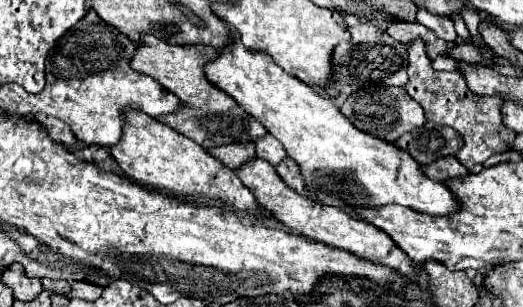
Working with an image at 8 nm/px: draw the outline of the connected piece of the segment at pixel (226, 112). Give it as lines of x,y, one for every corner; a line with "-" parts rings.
142,36
142,44
136,48
130,66
132,70
156,78
156,82
176,94
180,100
180,106
164,116
158,116
156,120
174,128
176,132
184,134
186,138
194,140
202,148
212,148
212,146
222,146
222,144
232,144
232,142
252,142
260,136
264,136
264,126
256,122
254,118
246,116
236,102
228,100
228,96
222,90
216,90
206,78
204,78
204,62
216,58
218,50
212,46
202,46
202,44
188,44
188,46
174,46
162,40
156,40
152,36

